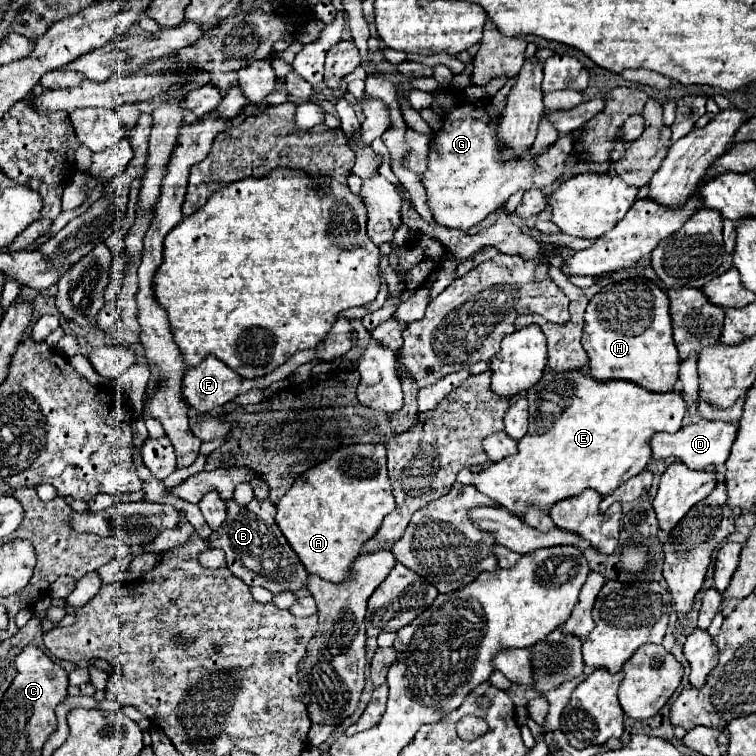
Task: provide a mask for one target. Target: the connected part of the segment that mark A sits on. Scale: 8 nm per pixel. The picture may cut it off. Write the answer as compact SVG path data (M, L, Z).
M382 443L350 445L310 467L294 481L276 505L276 523L304 567L326 581L344 579L362 545L378 531L382 519L396 507Z

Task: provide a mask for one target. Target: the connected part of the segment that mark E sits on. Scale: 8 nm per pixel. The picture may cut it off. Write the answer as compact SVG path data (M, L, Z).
M546 369L542 379L532 385L526 393L530 403L530 427L528 433L518 441L518 453L510 455L490 467L486 467L474 485L498 505L510 509L522 517L528 505L538 505L548 511L560 499L582 493L584 489L596 489L600 495L610 495L630 477L638 475L652 459L650 439L658 431L676 433L686 415L684 395L678 391L652 393L632 381L596 381L588 371L572 369L556 373Z

